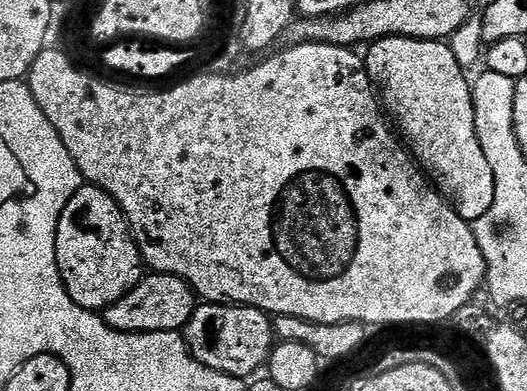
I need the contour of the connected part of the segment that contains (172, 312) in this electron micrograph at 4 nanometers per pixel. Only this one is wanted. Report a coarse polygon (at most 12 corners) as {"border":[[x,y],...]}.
{"border":[[148,273],[105,307],[122,333],[183,332],[198,296],[176,275]]}

